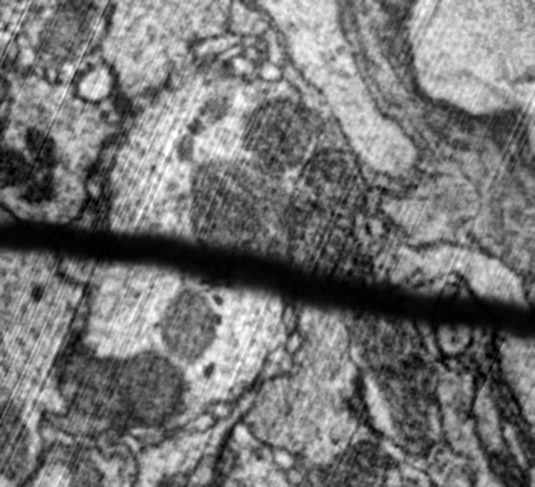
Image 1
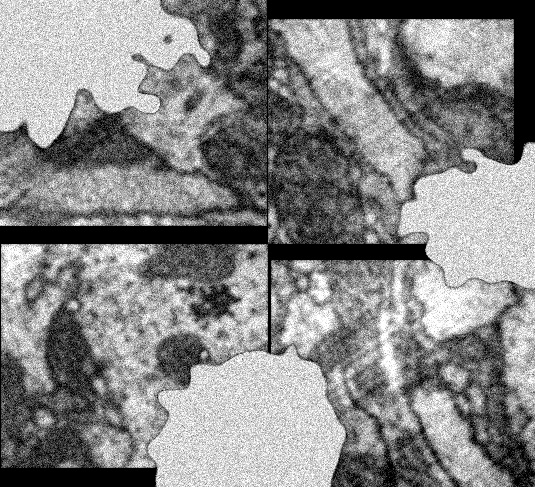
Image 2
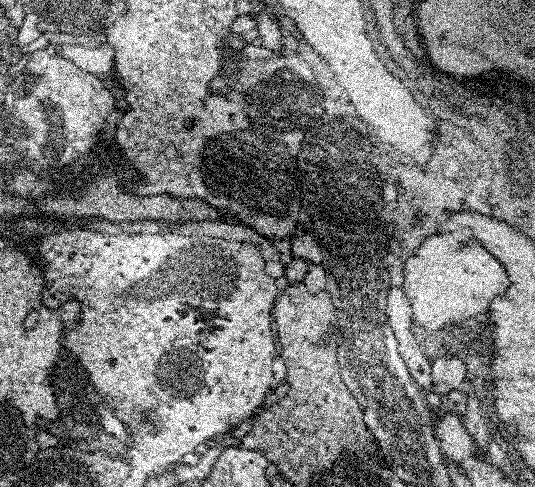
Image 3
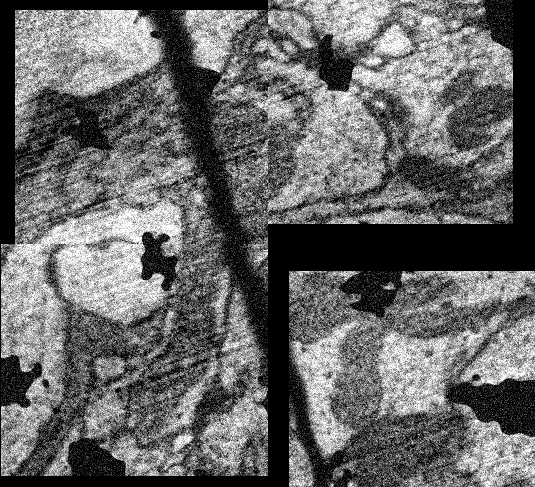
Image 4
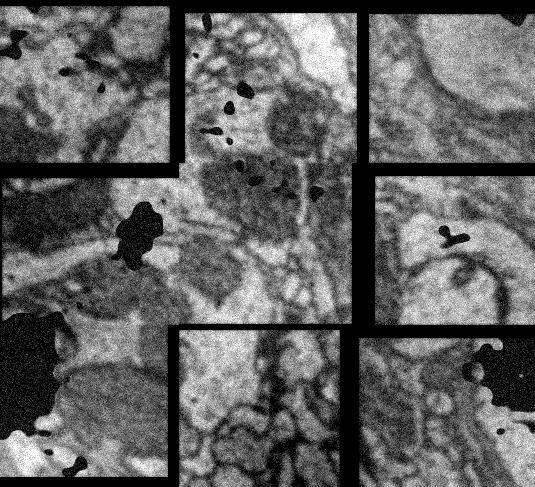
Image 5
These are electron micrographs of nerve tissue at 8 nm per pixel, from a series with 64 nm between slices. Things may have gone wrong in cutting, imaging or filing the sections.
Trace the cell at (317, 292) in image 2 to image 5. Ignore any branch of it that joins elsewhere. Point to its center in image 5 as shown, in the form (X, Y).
(304, 298)

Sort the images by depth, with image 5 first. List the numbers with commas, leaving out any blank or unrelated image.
5, 4, 1, 3, 2

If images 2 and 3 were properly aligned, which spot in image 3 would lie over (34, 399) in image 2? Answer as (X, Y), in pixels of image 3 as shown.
(34, 418)

